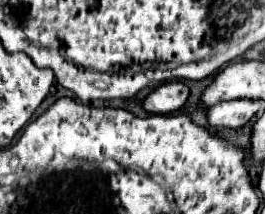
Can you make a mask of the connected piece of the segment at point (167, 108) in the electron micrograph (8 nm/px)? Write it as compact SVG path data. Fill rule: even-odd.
M180 81L164 83L144 99L144 109L148 113L162 113L162 115L174 113L180 107L184 107L188 97L190 97L190 89L184 83Z

